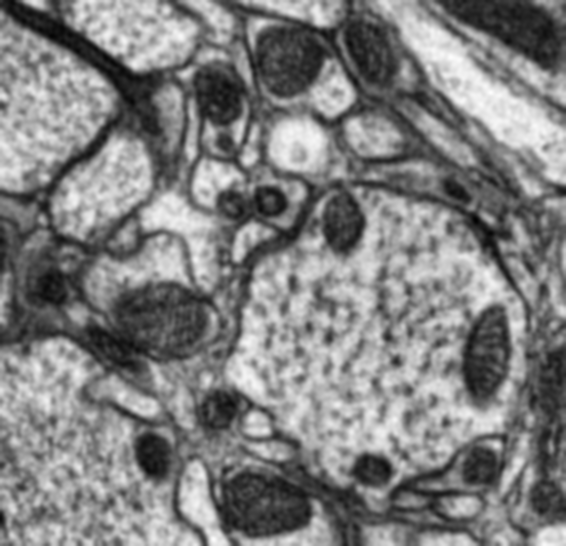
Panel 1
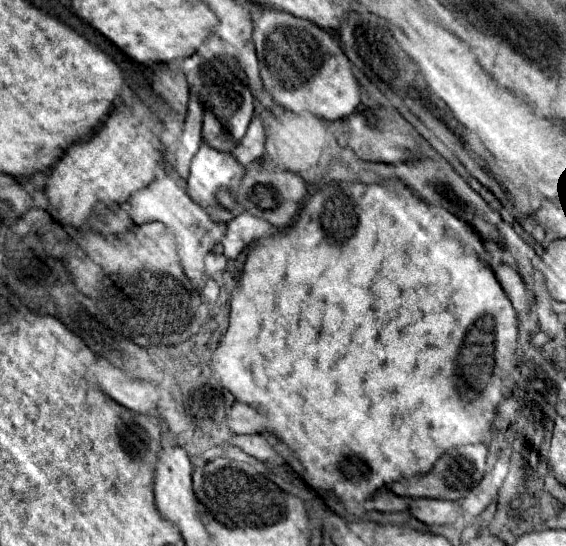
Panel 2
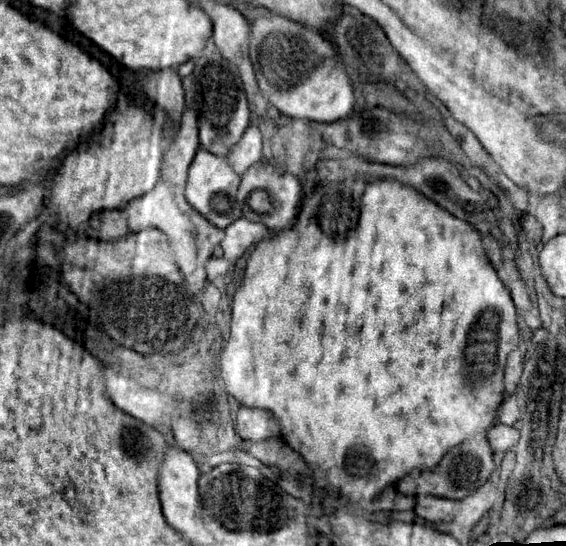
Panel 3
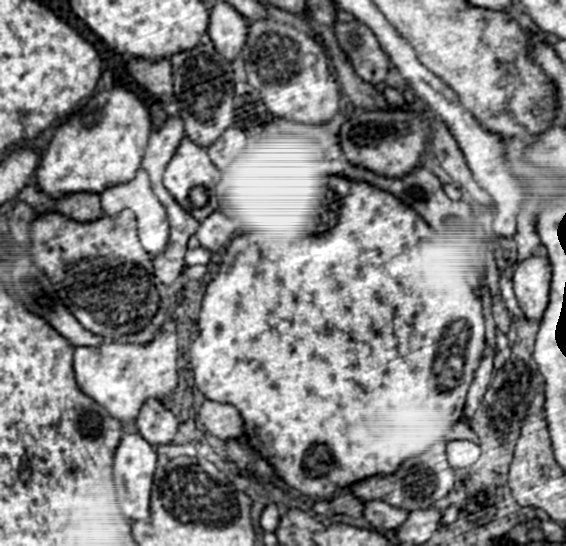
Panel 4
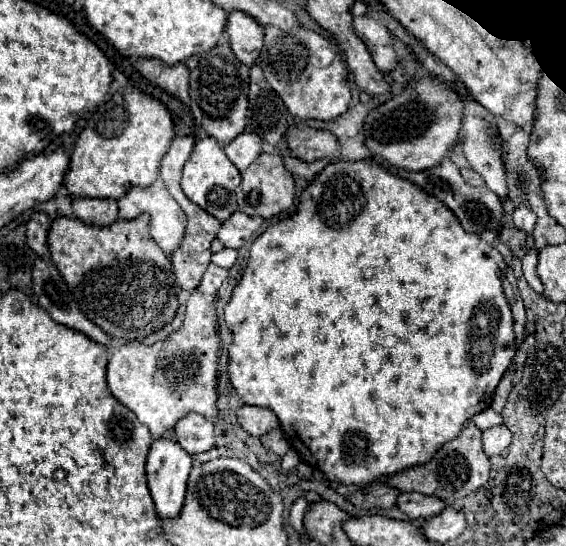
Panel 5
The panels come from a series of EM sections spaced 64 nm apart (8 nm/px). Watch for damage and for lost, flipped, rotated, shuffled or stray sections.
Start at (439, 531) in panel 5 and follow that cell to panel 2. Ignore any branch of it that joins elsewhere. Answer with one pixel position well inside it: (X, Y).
(485, 493)

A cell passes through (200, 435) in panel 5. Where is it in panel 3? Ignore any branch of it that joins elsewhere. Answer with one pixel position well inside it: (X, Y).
(187, 434)

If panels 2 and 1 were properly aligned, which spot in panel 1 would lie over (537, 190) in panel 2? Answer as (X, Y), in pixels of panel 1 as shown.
(539, 179)

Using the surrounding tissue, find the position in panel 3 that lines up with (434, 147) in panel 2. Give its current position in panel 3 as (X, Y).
(431, 146)

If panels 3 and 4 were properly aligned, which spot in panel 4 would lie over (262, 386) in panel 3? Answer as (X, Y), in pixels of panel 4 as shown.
(227, 382)

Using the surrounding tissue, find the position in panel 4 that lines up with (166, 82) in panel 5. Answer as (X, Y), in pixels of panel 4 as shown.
(151, 78)

